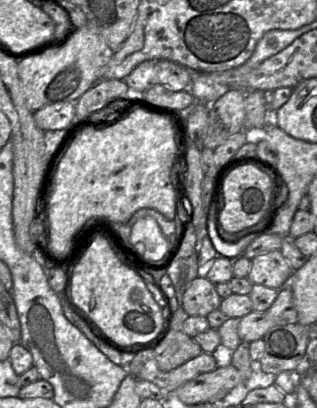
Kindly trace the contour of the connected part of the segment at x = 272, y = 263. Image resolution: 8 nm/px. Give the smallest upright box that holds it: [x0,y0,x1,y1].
[247,250,293,290]

